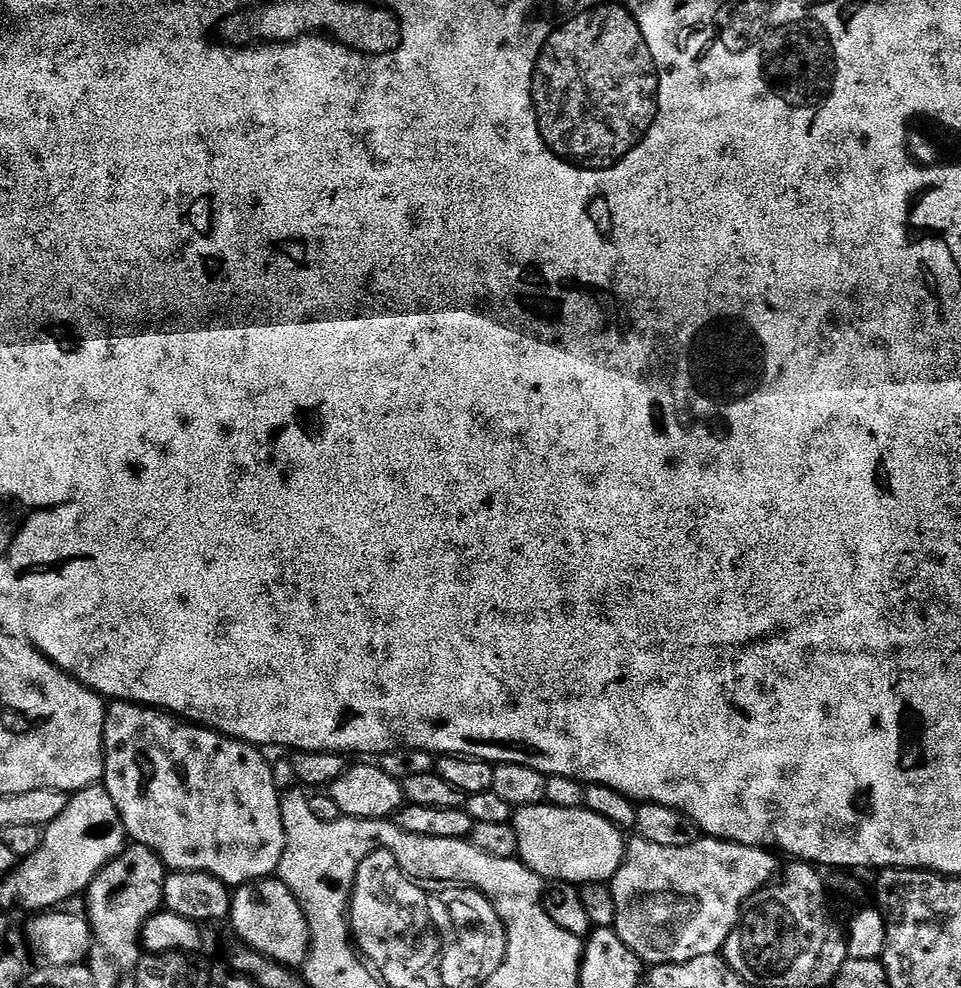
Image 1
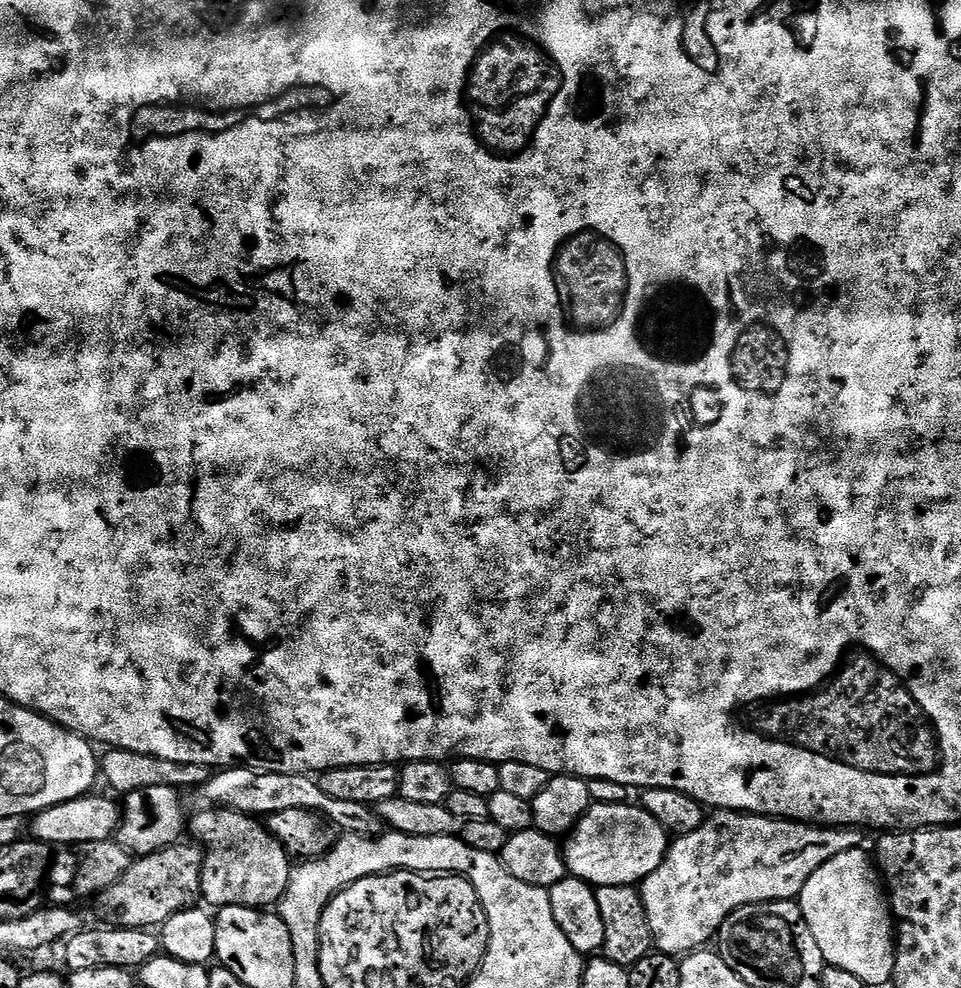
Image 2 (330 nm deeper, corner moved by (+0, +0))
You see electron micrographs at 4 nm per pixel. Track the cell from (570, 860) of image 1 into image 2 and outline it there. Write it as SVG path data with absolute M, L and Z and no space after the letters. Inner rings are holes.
M593 803L571 832L563 841L564 860L568 863L571 875L584 880L586 883L601 888L602 886L626 886L627 884L639 885L647 876L654 874L658 866L668 853L670 834L642 806L630 804L597 804Z

